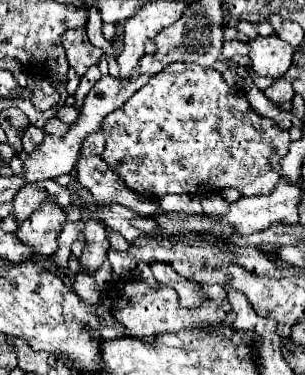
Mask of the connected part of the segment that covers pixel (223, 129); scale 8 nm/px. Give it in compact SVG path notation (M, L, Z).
M171 63L167 65L161 73L153 75L149 79L149 83L145 87L141 87L121 109L109 113L105 119L103 119L103 125L101 125L101 133L105 137L105 151L101 155L101 159L123 179L123 183L139 193L139 195L155 195L155 197L163 197L163 195L169 195L169 193L187 193L187 195L205 195L205 193L217 193L221 189L237 189L241 195L269 195L273 191L273 187L277 185L279 181L279 171L281 171L281 157L285 155L285 151L289 149L289 133L279 129L277 123L269 117L261 117L257 115L247 97L245 97L245 91L241 87L229 87L223 77L213 69L213 67L201 67L201 65L193 65L193 63Z

